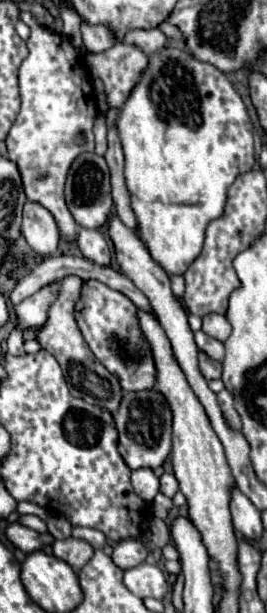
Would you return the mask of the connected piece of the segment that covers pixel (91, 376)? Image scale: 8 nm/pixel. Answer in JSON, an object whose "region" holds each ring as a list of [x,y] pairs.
{"region":[[[67,275],[63,279],[55,279],[55,283],[59,285],[57,299],[49,307],[49,319],[39,329],[37,341],[39,341],[41,349],[49,351],[57,359],[59,367],[63,369],[65,381],[69,385],[69,391],[75,397],[85,399],[87,403],[93,403],[93,405],[99,405],[99,407],[107,407],[111,413],[115,413],[119,409],[119,403],[121,403],[121,397],[123,397],[121,385],[119,385],[117,377],[111,375],[99,363],[99,359],[95,359],[95,355],[87,347],[87,343],[85,343],[85,339],[83,339],[77,323],[75,323],[75,303],[79,299],[79,291],[81,291],[83,281],[79,277],[75,277],[75,275]]]}

